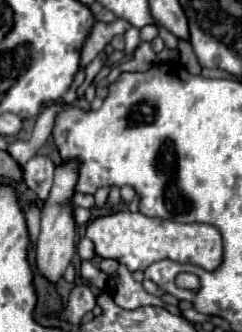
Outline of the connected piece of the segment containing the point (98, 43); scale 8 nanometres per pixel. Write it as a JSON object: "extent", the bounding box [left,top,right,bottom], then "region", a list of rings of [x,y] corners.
{"extent":[80,19,130,67],"region":[[[116,19],[112,23],[100,23],[96,21],[84,47],[82,47],[82,59],[80,59],[80,65],[86,67],[100,51],[104,51],[104,45],[114,37],[114,35],[120,35],[124,33],[126,29],[130,27],[128,21],[122,21],[122,19]]]}

